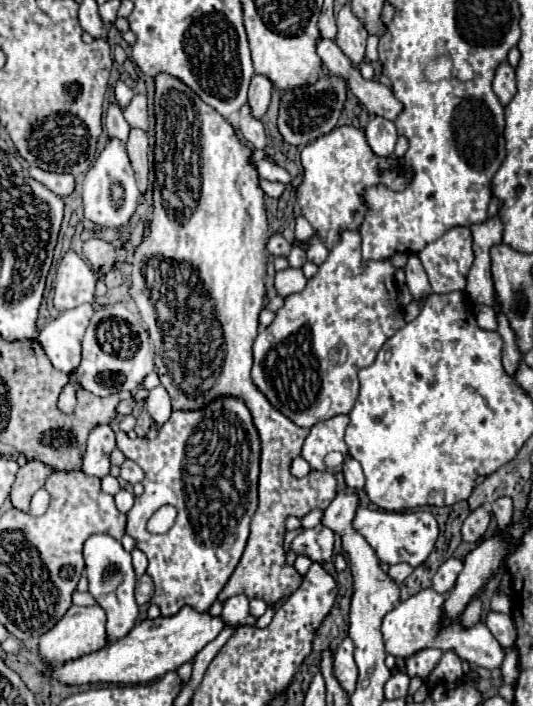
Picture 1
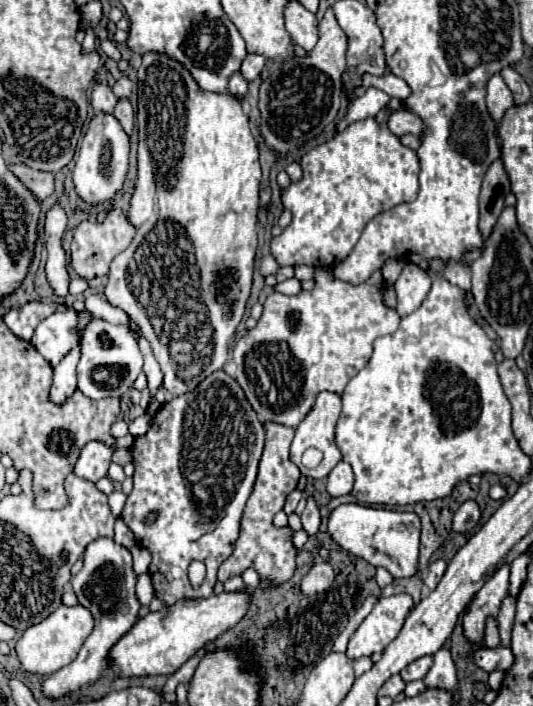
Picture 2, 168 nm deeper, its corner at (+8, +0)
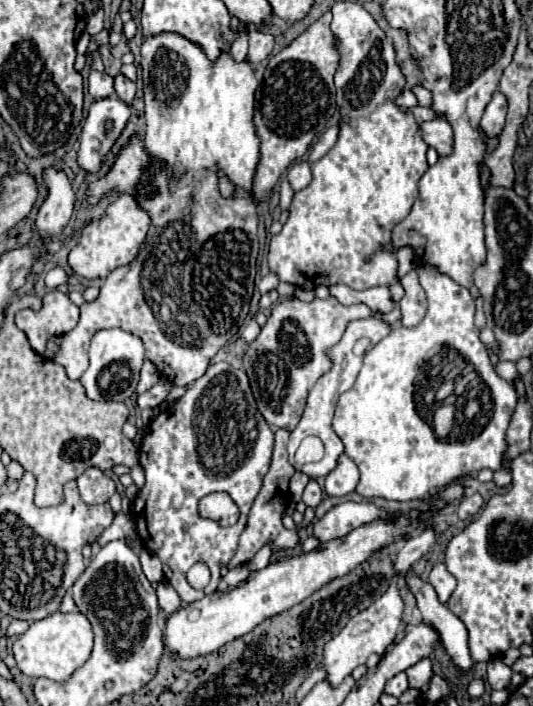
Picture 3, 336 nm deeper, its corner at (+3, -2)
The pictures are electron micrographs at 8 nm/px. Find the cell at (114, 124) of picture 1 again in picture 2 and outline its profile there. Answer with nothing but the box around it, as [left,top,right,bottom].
[90,83,116,113]

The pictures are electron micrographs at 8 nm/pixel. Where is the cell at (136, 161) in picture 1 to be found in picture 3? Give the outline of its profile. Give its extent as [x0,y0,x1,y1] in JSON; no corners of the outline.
[115,75,135,103]

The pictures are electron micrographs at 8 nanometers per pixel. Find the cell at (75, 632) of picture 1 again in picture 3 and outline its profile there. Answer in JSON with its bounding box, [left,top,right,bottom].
[13,613,93,681]

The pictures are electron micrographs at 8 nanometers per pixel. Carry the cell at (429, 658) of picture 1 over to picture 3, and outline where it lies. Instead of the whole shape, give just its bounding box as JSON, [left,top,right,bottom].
[405,659,433,689]

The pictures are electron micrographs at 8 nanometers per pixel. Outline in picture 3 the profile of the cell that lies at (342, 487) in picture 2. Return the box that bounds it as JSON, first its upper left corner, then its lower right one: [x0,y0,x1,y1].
[325,455,359,497]

